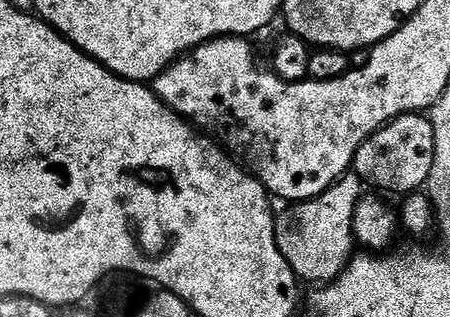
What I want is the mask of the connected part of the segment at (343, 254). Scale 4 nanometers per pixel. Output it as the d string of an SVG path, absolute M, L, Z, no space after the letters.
M350 170L336 184L332 184L321 198L302 201L292 207L294 209L287 220L291 228L277 232L276 244L298 279L325 284L335 280L342 272L355 250L353 216L362 194L363 181L357 172Z

